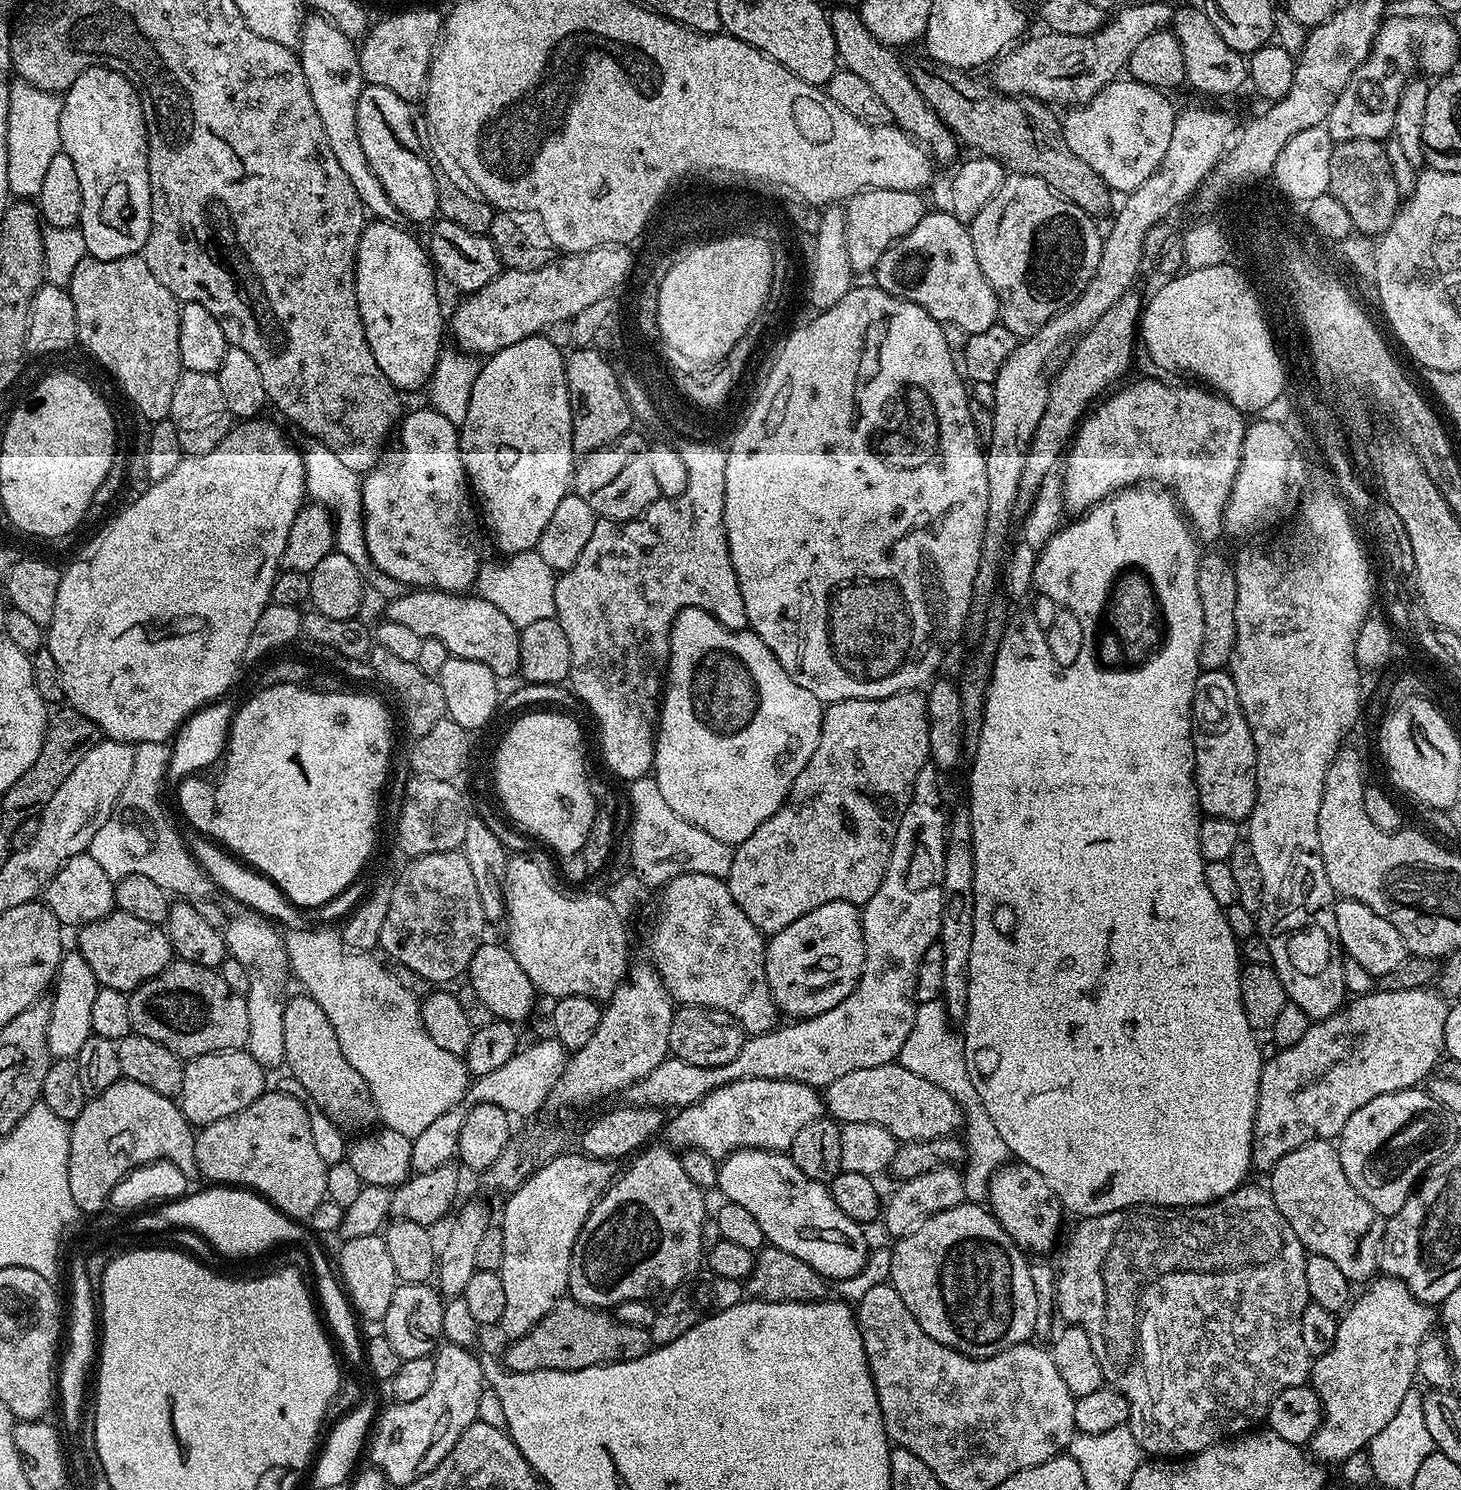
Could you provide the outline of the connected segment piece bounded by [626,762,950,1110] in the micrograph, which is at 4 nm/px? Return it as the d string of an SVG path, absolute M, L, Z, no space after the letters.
M926 763L918 770L918 778L914 778L914 790L910 798L910 806L906 806L906 814L902 814L902 822L898 822L898 834L894 834L894 850L890 850L890 862L886 866L886 874L882 878L882 886L862 906L862 930L864 931L864 972L856 988L834 1010L826 1010L826 1014L809 1016L788 1022L788 1025L777 1026L771 1032L757 1032L745 1039L742 1050L726 1066L690 1066L690 1062L682 1062L675 1058L666 1058L646 1078L634 1082L626 1089L627 1103L637 1108L663 1109L669 1104L672 1110L689 1108L698 1104L723 1084L735 1080L750 1078L770 1078L771 1080L793 1080L809 1084L811 1088L823 1090L834 1078L842 1078L842 1074L850 1074L850 1070L870 1070L870 1066L882 1066L896 1062L902 1044L909 1037L911 1026L914 1025L916 1002L916 975L922 962L922 954L930 950L930 946L940 938L942 922L942 906L944 905L944 847L946 845L946 829L950 819L944 813L944 796L940 793L938 770Z

